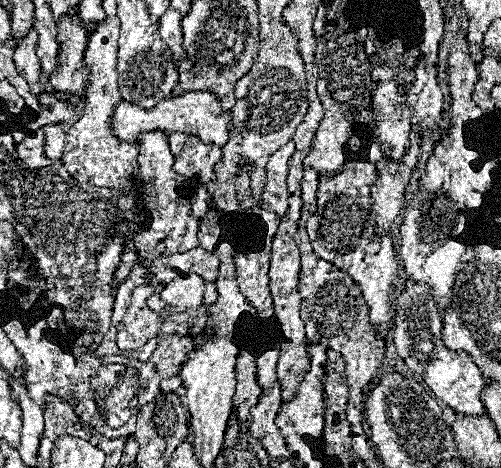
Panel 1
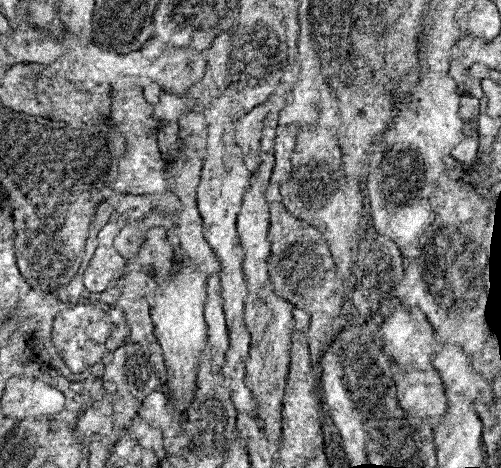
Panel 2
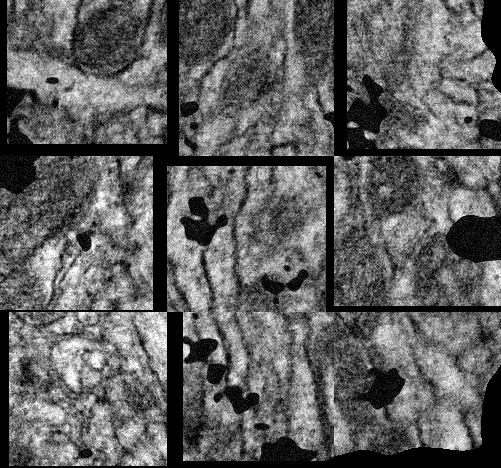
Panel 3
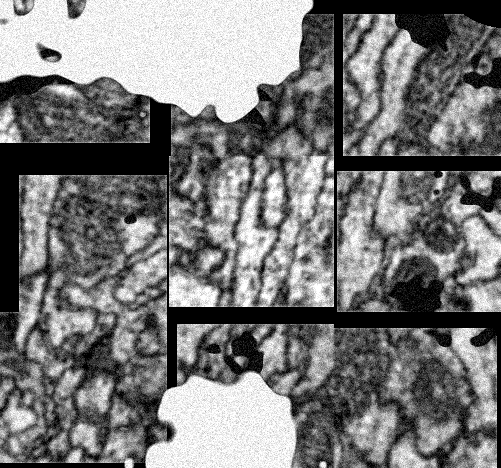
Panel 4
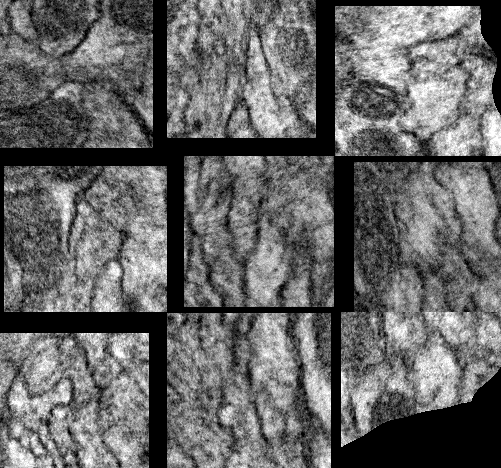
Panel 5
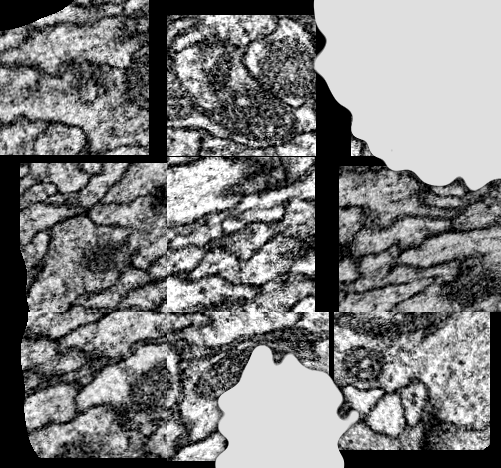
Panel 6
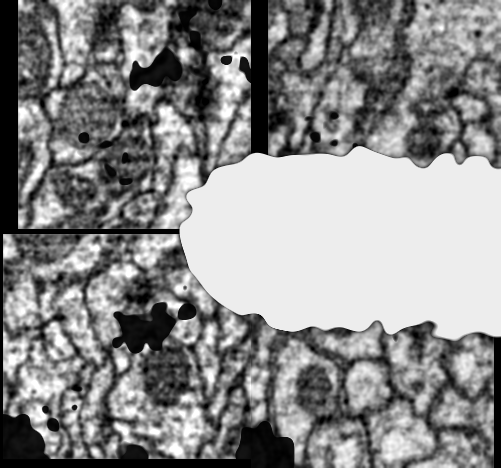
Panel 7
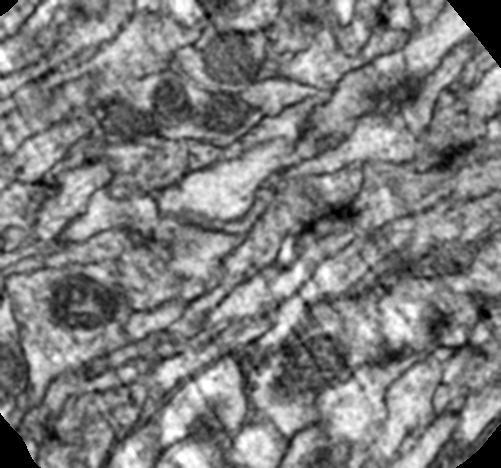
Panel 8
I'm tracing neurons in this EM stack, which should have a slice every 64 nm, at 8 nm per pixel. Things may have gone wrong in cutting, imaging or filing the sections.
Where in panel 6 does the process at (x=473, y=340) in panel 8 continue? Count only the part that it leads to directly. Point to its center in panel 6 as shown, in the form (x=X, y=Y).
(x=413, y=401)

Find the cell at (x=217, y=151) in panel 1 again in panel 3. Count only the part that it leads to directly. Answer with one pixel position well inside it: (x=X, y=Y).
(x=157, y=124)

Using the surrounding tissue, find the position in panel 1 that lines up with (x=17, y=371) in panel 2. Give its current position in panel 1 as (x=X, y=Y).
(x=62, y=433)

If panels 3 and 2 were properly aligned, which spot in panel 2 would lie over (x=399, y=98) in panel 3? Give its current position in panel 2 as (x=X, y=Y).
(x=405, y=89)

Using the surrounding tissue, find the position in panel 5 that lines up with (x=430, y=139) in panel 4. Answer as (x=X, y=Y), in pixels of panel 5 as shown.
(x=282, y=17)

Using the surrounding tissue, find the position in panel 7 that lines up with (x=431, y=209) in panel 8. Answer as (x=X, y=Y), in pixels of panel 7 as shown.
(x=340, y=54)

